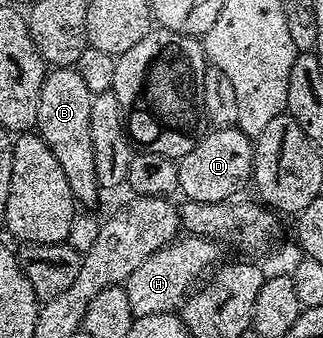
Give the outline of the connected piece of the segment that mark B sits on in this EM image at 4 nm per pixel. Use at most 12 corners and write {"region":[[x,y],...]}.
{"region":[[74,68],[43,75],[35,130],[76,203],[101,195],[89,108]]}

